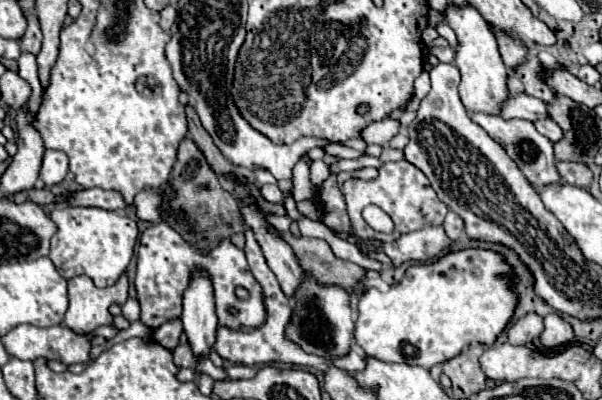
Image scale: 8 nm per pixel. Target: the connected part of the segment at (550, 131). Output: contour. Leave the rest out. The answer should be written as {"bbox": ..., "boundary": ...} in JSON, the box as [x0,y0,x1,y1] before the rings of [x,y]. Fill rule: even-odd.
{"bbox":[534,120,562,142],"boundary":[[[536,120],[534,126],[536,126],[536,130],[538,130],[540,134],[544,134],[546,138],[550,138],[552,142],[562,140],[562,128],[560,128],[554,120]]]}

